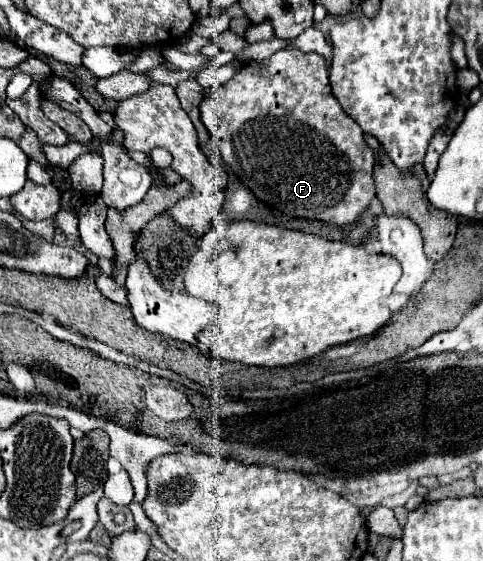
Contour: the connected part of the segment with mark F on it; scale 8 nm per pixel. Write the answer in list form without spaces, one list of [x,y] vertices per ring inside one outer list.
[[[286,46],[282,50],[278,50],[274,56],[260,60],[260,62],[248,62],[244,64],[226,84],[218,86],[216,90],[212,90],[200,104],[200,118],[206,124],[208,132],[210,132],[210,142],[216,146],[220,158],[232,168],[232,172],[246,184],[246,188],[264,204],[290,214],[294,218],[306,218],[306,220],[320,220],[320,222],[332,222],[336,226],[352,226],[360,220],[362,212],[368,208],[368,204],[372,202],[372,198],[376,196],[376,186],[372,180],[372,172],[374,172],[374,152],[370,150],[370,146],[364,140],[364,132],[362,128],[348,116],[344,114],[344,110],[340,108],[338,100],[334,100],[334,96],[330,96],[330,88],[328,88],[328,68],[326,68],[326,60],[316,54],[316,52],[302,52],[294,46]]]

